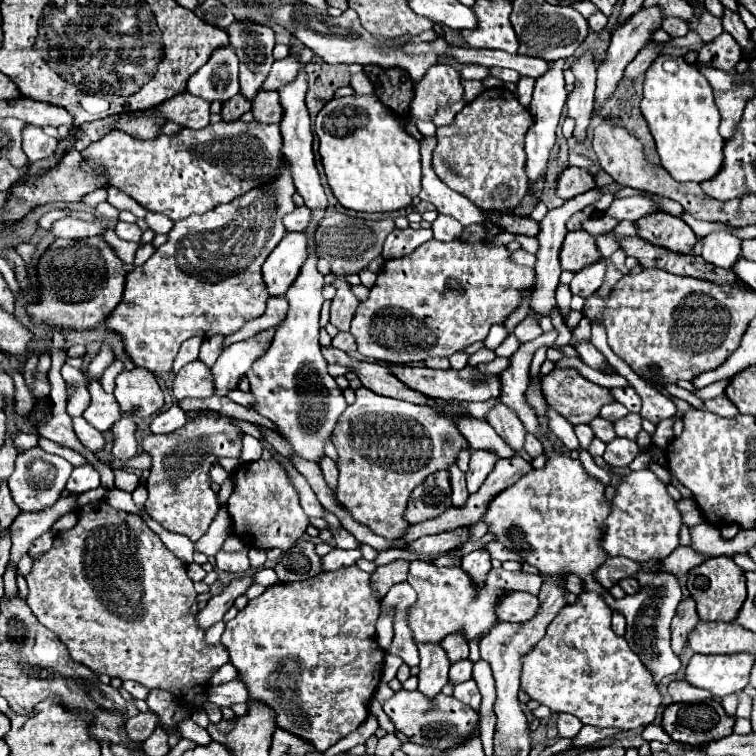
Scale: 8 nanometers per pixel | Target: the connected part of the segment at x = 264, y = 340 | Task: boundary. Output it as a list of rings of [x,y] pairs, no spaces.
[[[274,327],[262,331],[256,337],[234,343],[220,353],[218,361],[212,367],[216,395],[224,397],[228,391],[238,387],[240,379],[246,375],[246,371],[252,367],[252,363],[258,357],[262,357],[262,353],[268,349],[272,337],[274,337]]]

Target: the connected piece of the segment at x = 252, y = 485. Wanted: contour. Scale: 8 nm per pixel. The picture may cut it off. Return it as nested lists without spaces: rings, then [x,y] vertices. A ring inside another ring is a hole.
[[[276,459],[246,463],[244,469],[234,475],[236,487],[228,499],[228,511],[232,515],[236,535],[242,537],[248,545],[260,549],[278,547],[288,551],[296,545],[308,527],[308,515],[300,507],[296,487],[292,485],[286,469]]]

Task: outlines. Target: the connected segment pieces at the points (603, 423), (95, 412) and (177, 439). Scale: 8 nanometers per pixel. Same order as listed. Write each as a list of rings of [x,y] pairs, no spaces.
[[[602,417],[592,419],[588,425],[592,427],[594,437],[598,437],[598,439],[604,441],[604,443],[610,443],[610,441],[616,437],[616,435],[614,435],[614,427],[612,427],[612,423],[606,421],[606,419],[602,419]]]
[[[98,381],[90,383],[90,397],[92,401],[82,417],[104,433],[122,417],[122,413],[118,413],[118,403],[114,395],[108,395]]]
[[[200,413],[170,435],[152,433],[144,437],[142,449],[152,457],[150,477],[146,481],[148,499],[144,505],[148,515],[168,531],[186,535],[196,543],[220,511],[216,495],[210,489],[210,467],[222,457],[240,457],[242,431],[228,415]]]

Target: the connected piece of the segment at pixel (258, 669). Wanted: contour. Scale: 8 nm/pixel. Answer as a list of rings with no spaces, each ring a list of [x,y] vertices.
[[[352,565],[352,567],[342,567],[342,569],[336,569],[336,571],[322,571],[314,579],[306,579],[306,581],[276,583],[276,585],[268,587],[260,597],[250,599],[250,603],[246,605],[246,609],[238,611],[238,615],[232,621],[226,623],[226,631],[222,635],[222,643],[226,645],[226,649],[230,653],[230,663],[238,669],[240,679],[242,679],[242,683],[248,689],[248,701],[264,703],[266,707],[270,707],[276,713],[274,715],[276,727],[280,727],[284,731],[290,731],[292,735],[298,735],[300,739],[308,741],[310,745],[314,745],[314,749],[318,753],[324,753],[328,747],[332,747],[334,743],[338,743],[342,737],[346,737],[348,733],[356,731],[368,719],[368,715],[370,715],[368,713],[368,705],[370,705],[370,701],[374,697],[374,691],[376,691],[378,683],[380,683],[382,665],[384,665],[382,663],[384,661],[384,649],[380,649],[380,645],[376,643],[376,633],[374,633],[374,625],[376,625],[376,619],[380,615],[380,599],[374,597],[374,593],[372,593],[370,573],[364,573],[362,569],[358,569],[356,565]]]

